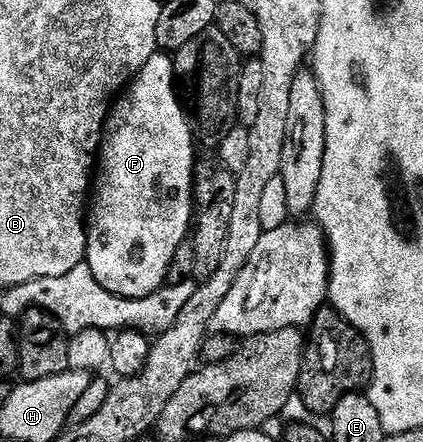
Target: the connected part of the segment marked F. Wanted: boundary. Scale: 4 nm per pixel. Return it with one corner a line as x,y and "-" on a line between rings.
156,50
153,58
141,66
141,70
135,75
129,90
114,101
109,113
109,122
103,127
103,142
97,157
97,175
93,180
93,199
89,204
89,231
87,234
87,255
85,263
91,269
94,278
107,291
114,295
125,297
125,299
141,300
146,295
153,294
158,288
165,284
169,262
173,262
173,254
188,239
193,228
193,217
195,214
195,166
197,163
197,141
191,135
191,127
187,121
187,115
183,112
183,106
177,91
177,77
175,75
175,62
168,53

